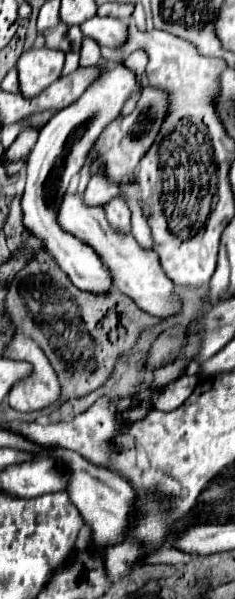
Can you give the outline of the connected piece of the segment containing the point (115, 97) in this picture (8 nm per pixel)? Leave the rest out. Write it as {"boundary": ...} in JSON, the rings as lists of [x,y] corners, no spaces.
{"boundary":[[[124,63],[112,65],[112,69],[104,71],[84,93],[78,101],[64,107],[60,113],[56,113],[46,127],[40,131],[38,143],[34,145],[30,157],[28,157],[28,169],[26,169],[26,189],[22,195],[22,213],[24,213],[24,227],[44,241],[44,249],[48,255],[54,257],[54,261],[60,265],[60,269],[70,277],[70,281],[82,289],[92,293],[102,293],[110,289],[112,277],[108,269],[102,265],[94,249],[80,239],[76,239],[70,233],[64,233],[56,221],[56,209],[60,209],[60,201],[64,199],[64,193],[68,189],[68,183],[74,175],[80,173],[82,165],[88,159],[90,149],[94,147],[100,133],[114,121],[124,103],[134,93],[142,93],[144,83],[136,77],[132,69],[128,69]]]}

